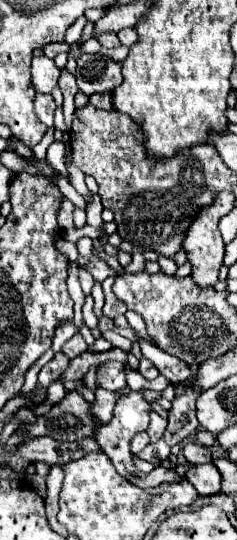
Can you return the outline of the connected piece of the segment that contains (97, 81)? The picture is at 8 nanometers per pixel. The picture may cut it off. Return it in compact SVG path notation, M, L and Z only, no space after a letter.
M80 55L76 67L78 89L86 95L114 91L122 83L122 65L98 57L92 61L92 55Z

